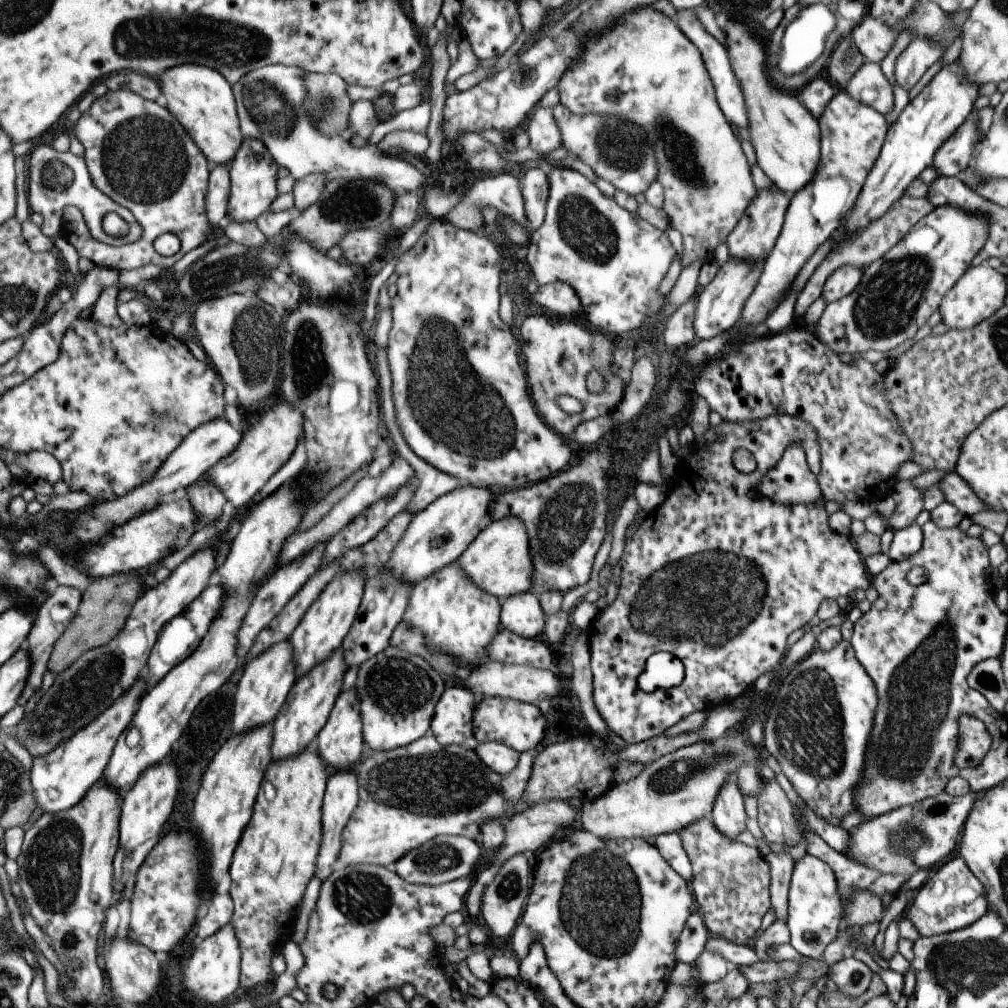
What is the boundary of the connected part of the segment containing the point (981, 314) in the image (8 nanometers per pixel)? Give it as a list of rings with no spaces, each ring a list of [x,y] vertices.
[[[985,264],[971,265],[941,300],[938,307],[939,315],[941,315],[940,322],[948,329],[971,329],[974,325],[989,319],[1005,305],[1005,294],[1006,285],[1002,270],[993,270]]]

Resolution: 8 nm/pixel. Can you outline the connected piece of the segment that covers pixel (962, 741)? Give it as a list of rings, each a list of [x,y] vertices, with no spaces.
[[[961,715],[957,722],[958,741],[954,752],[954,767],[973,768],[989,750],[990,734],[980,720],[970,715]]]

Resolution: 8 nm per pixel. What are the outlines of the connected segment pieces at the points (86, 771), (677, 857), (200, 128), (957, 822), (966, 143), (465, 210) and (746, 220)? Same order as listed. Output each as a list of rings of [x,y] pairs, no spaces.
[[[141,678],[95,721],[77,731],[69,740],[61,742],[51,753],[33,758],[32,785],[38,800],[36,817],[43,813],[61,813],[79,805],[85,794],[104,778],[116,744],[136,717],[147,688],[145,678]]]
[[[669,833],[656,836],[650,841],[658,849],[661,858],[671,866],[671,868],[683,878],[690,882],[690,862],[683,850],[679,834]]]
[[[187,63],[183,64],[183,66],[175,66],[173,70],[167,70],[165,74],[161,74],[157,79],[161,84],[162,94],[167,100],[166,107],[176,116],[176,120],[183,124],[185,130],[192,135],[195,142],[204,151],[209,162],[212,165],[229,165],[231,161],[235,160],[236,154],[239,152],[241,145],[244,144],[246,136],[241,129],[236,94],[233,91],[233,85],[228,82],[228,79],[220,71],[209,66]]]
[[[943,792],[869,818],[848,830],[850,847],[845,856],[882,875],[910,877],[921,868],[931,872],[937,862],[947,858],[955,848],[959,828],[971,810],[975,795],[969,792],[965,796],[952,797]]]
[[[973,109],[957,130],[939,146],[932,158],[930,167],[943,177],[959,177],[971,163],[971,150],[978,146],[976,110]]]
[[[501,172],[499,174],[484,176],[485,178],[483,178],[483,180],[479,180],[479,182],[475,182],[475,184],[471,186],[469,192],[462,196],[462,199],[457,203],[457,206],[452,207],[442,220],[451,223],[454,227],[459,229],[475,231],[483,224],[480,208],[493,206],[497,211],[505,213],[512,221],[517,222],[518,225],[528,228],[528,222],[524,213],[524,204],[520,193],[520,183],[518,180],[515,179],[511,172]]]
[[[775,185],[766,189],[757,190],[755,196],[748,202],[744,213],[739,217],[737,224],[731,229],[726,238],[726,247],[729,259],[736,258],[742,261],[763,261],[773,248],[784,219],[784,214],[790,197],[782,193]]]

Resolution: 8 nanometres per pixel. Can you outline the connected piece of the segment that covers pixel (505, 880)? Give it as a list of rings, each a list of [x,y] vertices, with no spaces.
[[[518,854],[508,858],[497,871],[497,874],[491,879],[491,882],[485,886],[482,897],[480,898],[481,918],[493,938],[509,938],[515,925],[518,923],[521,913],[526,906],[527,895],[532,888],[533,874],[531,866],[525,860],[526,855]]]

